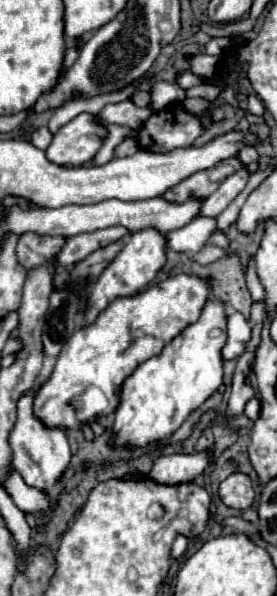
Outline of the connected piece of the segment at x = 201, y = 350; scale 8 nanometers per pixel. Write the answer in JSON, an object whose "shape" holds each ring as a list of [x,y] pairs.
{"shape":[[[208,300],[198,322],[182,330],[164,350],[142,362],[120,388],[120,404],[114,412],[112,444],[120,448],[144,448],[172,436],[180,424],[200,408],[222,384],[220,348],[226,342],[224,304]]]}

